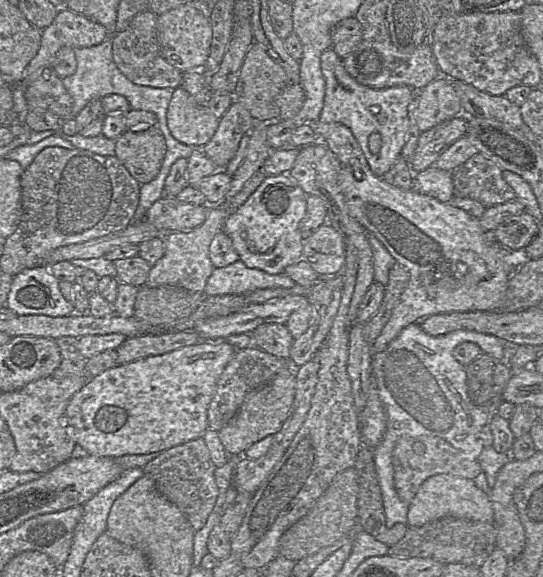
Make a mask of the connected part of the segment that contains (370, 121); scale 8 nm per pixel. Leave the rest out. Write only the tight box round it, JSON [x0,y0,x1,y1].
[318,48,413,177]

